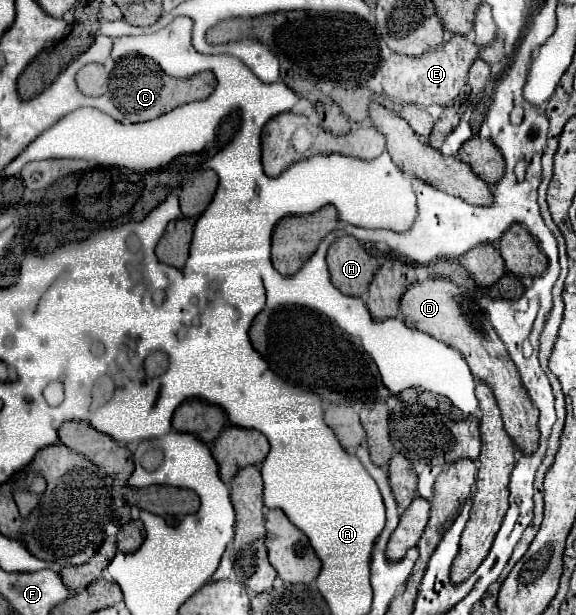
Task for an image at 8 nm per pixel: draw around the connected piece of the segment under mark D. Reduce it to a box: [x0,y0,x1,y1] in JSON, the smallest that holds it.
[399,277,539,455]

